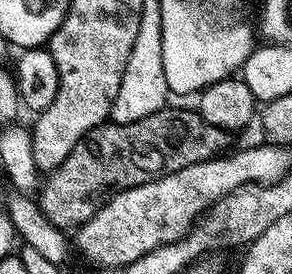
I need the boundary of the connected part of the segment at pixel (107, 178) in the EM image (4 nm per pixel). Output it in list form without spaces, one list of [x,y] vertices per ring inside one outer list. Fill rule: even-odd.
[[[173,107],[141,117],[141,121],[108,121],[94,127],[76,145],[73,153],[69,153],[69,157],[65,157],[65,161],[61,161],[61,165],[57,165],[57,169],[42,180],[37,202],[43,215],[53,221],[53,225],[78,229],[89,222],[114,195],[120,195],[125,189],[152,183],[169,173],[177,173],[177,169],[185,169],[201,161],[218,159],[232,146],[232,132],[209,125],[198,110]]]

